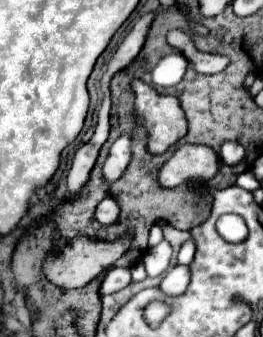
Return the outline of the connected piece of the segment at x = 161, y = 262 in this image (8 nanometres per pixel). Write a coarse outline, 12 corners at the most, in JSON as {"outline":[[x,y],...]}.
{"outline":[[162,240],[144,254],[148,276],[166,272],[172,246]]}

